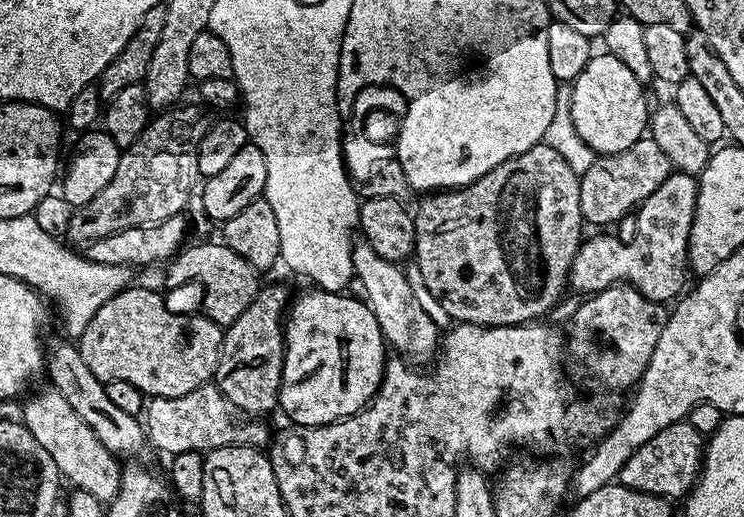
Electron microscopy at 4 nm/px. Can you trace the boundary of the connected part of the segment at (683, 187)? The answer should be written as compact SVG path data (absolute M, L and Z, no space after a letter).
M673 171L666 182L662 182L662 186L658 186L658 190L654 190L654 194L650 194L650 198L646 198L635 213L636 233L628 244L614 234L589 235L581 243L568 271L571 291L591 294L627 282L646 298L659 304L667 305L675 301L685 291L684 283L690 277L688 243L697 198L697 177L691 172Z

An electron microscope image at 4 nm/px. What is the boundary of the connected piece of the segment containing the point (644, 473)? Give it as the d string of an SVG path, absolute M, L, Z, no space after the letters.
M687 422L666 426L650 442L638 446L634 454L630 454L628 461L622 466L618 477L619 483L639 492L663 496L665 498L687 497L700 476L700 469L704 463L705 437L700 435L694 426Z

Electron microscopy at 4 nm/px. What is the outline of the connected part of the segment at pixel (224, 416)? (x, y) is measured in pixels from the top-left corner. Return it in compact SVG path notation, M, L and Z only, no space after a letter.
M209 382L182 398L151 397L142 413L142 423L147 439L156 448L167 454L177 452L198 452L207 454L214 448L226 444L247 444L264 446L269 443L268 428L260 418L245 418L225 396L215 383Z

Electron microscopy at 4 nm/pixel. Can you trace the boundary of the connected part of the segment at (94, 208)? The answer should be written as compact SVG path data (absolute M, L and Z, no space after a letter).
M183 104L153 115L149 119L148 125L141 130L140 137L128 148L121 151L118 168L114 171L114 178L110 179L110 182L106 183L106 186L102 187L102 190L99 190L98 194L95 194L94 198L86 205L73 207L67 235L67 239L73 245L83 246L98 238L118 234L118 230L145 228L151 224L162 222L171 216L181 215L189 207L194 196L194 189L201 179L198 170L198 150L208 129L210 116L207 116L209 113L203 107L200 107L200 109L195 108L192 104Z

